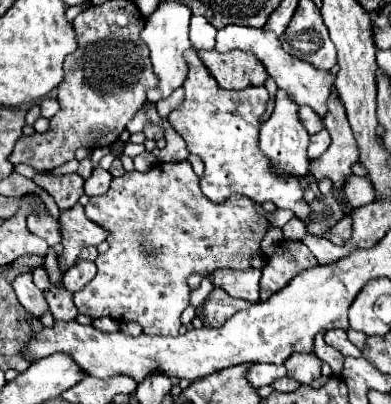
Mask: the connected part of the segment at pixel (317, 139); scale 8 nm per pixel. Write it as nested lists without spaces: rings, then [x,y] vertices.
[[[321,130],[319,134],[313,134],[309,138],[309,154],[307,154],[307,158],[309,160],[319,158],[329,148],[329,142],[331,142],[331,138],[329,138],[329,132],[327,130]]]

